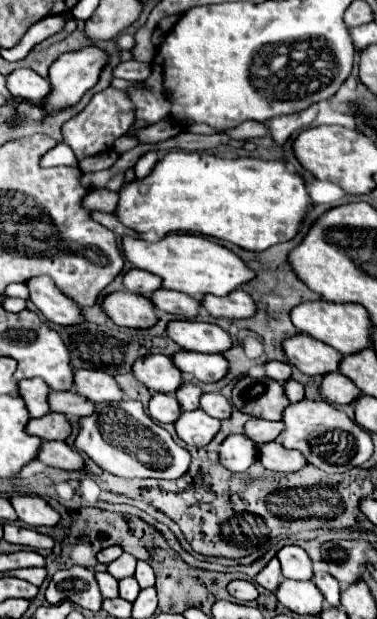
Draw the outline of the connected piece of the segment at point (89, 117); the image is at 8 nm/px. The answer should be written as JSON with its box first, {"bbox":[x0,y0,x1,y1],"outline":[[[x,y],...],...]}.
{"bbox":[62,86,136,160],"outline":[[[110,86],[110,88],[102,90],[102,92],[98,92],[80,114],[76,114],[74,118],[70,118],[62,126],[64,142],[74,150],[74,154],[76,154],[78,160],[94,156],[98,152],[106,152],[106,150],[112,148],[112,144],[114,144],[116,138],[124,136],[132,128],[132,124],[136,122],[134,114],[136,114],[136,110],[134,110],[134,104],[128,98],[126,90],[118,90],[118,88]]]}

